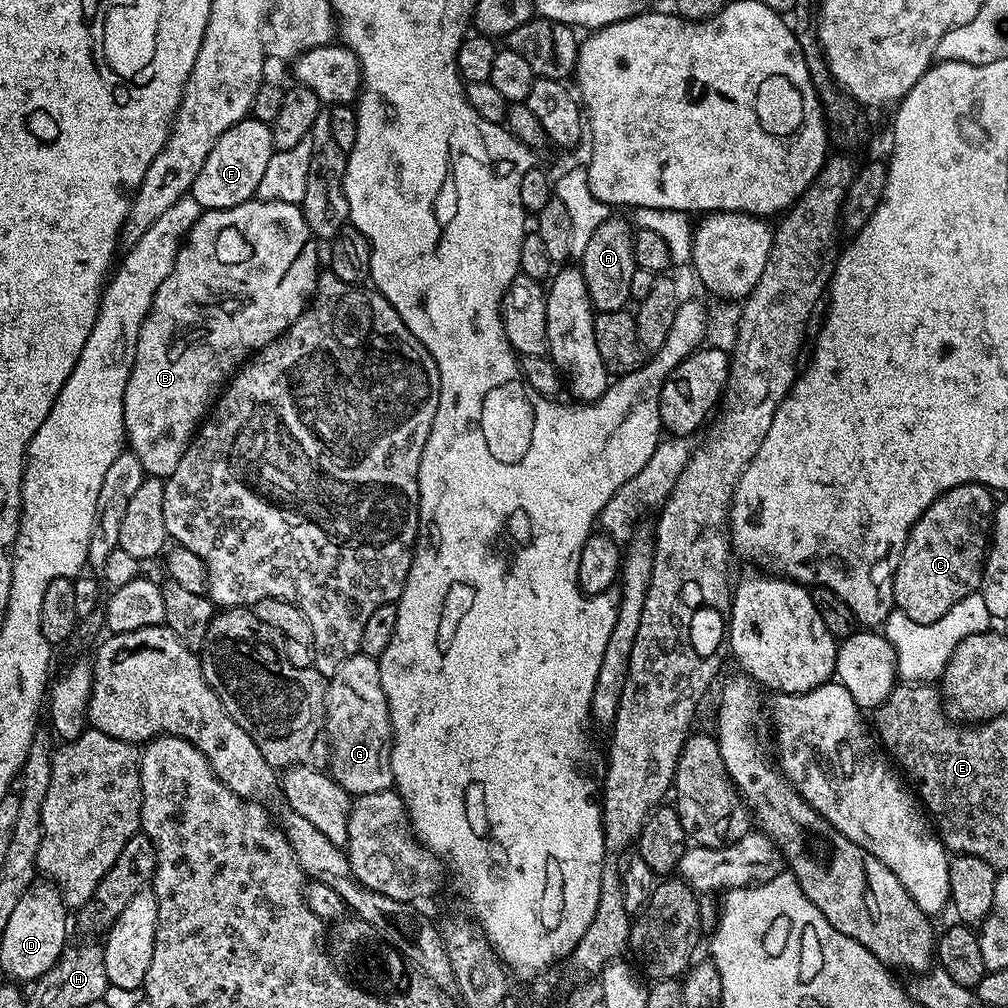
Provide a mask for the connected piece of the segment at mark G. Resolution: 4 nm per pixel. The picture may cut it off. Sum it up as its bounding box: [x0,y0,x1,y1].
[324,656,393,798]

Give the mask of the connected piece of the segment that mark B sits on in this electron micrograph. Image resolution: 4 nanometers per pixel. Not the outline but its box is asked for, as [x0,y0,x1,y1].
[124,198,322,478]

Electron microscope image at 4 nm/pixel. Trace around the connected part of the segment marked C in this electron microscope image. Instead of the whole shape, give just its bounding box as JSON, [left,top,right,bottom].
[892,484,993,624]

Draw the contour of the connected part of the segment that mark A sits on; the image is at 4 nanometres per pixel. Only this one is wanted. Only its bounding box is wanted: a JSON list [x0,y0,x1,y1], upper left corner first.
[578,218,637,313]

